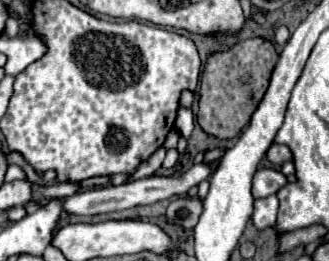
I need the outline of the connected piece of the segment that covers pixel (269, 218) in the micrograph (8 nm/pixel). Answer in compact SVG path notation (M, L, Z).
M267 196L267 198L255 200L255 212L253 212L253 224L255 224L255 228L257 230L271 228L275 224L277 208L279 208L277 196Z

